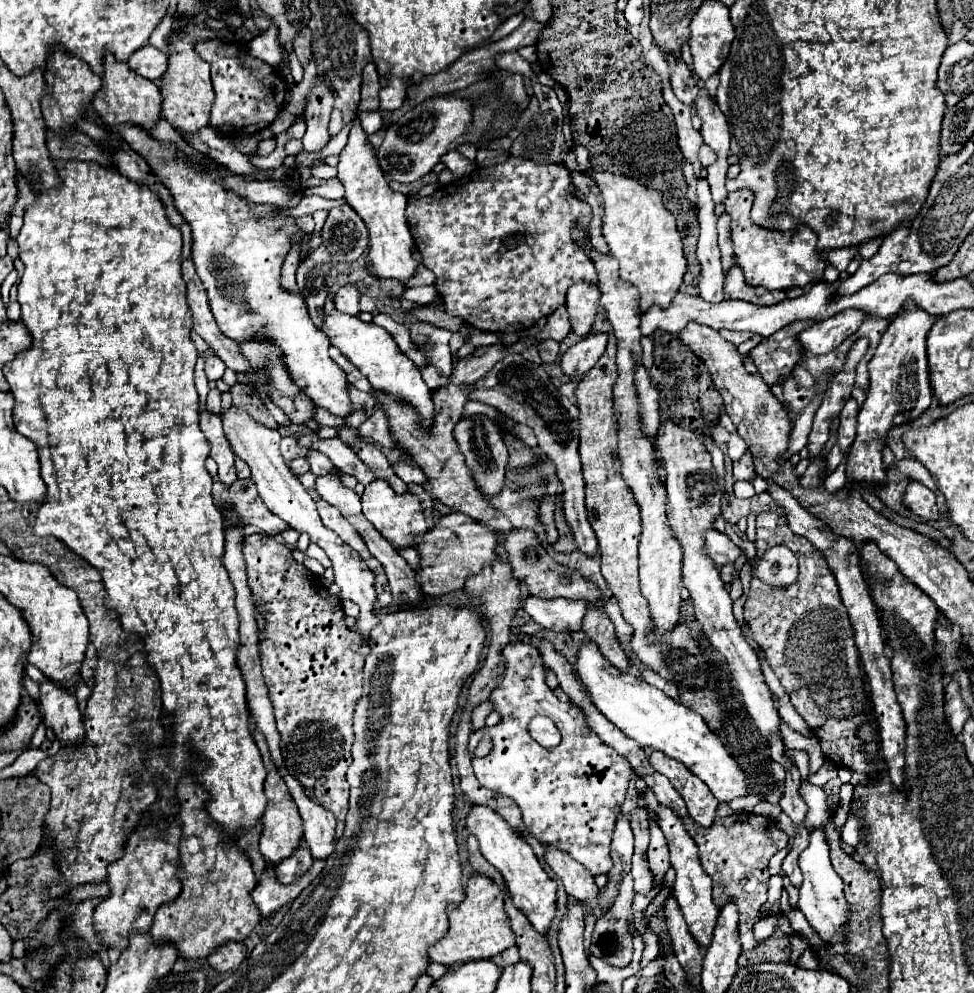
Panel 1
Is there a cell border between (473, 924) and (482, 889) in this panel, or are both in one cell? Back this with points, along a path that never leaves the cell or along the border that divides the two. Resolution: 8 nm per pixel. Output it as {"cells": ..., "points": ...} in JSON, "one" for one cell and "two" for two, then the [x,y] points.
{"cells":"one","points":[[475,906]]}

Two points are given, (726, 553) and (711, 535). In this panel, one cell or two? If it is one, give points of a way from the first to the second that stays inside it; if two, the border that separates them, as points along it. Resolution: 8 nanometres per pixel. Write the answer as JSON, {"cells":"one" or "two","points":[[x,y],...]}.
{"cells":"one","points":[[718,544]]}

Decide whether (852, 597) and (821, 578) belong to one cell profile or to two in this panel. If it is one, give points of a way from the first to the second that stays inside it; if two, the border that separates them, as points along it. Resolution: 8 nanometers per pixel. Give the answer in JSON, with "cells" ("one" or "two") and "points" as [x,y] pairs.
{"cells":"two","points":[[818,551],[827,560],[827,565],[829,565],[829,569],[831,569],[837,580],[840,596],[847,608],[852,625]]}

